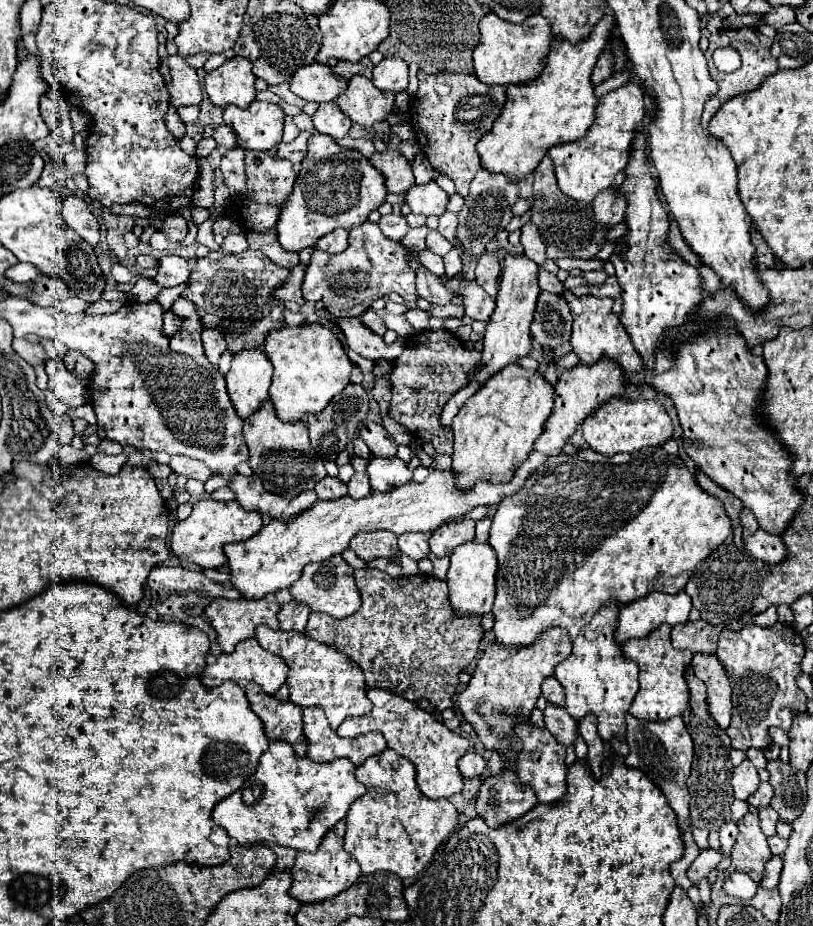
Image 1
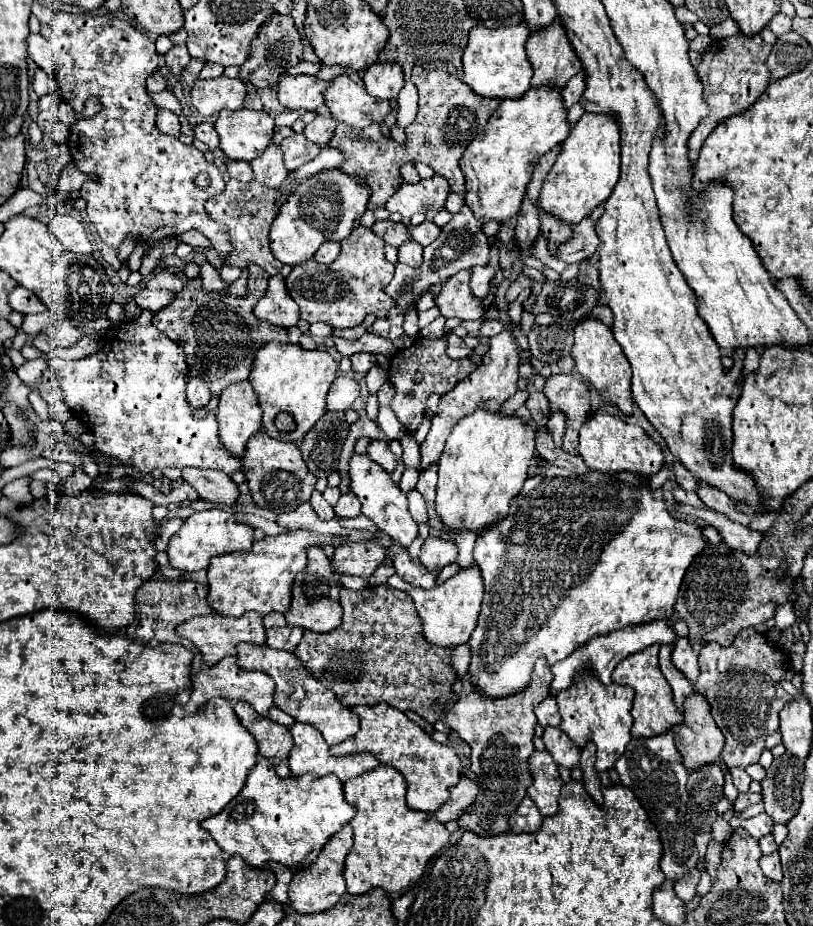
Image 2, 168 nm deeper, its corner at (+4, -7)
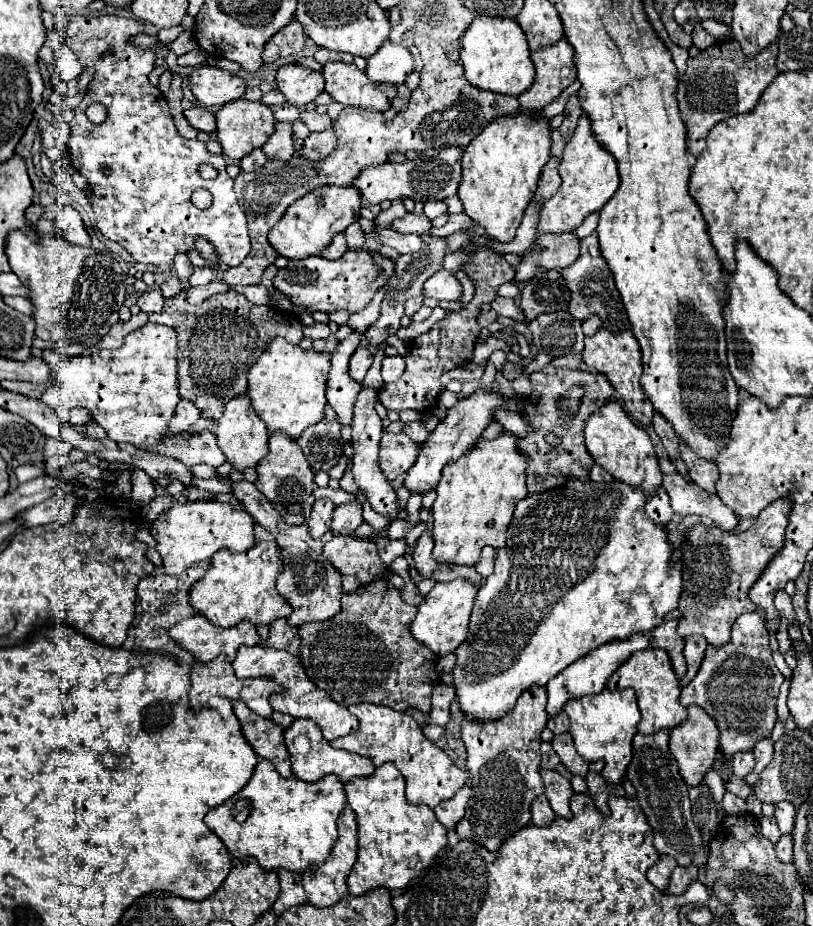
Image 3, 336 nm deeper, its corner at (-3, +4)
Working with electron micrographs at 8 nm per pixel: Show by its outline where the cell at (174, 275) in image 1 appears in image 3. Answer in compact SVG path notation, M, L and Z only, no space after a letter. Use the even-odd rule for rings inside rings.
M150 288L138 298L138 306L142 312L160 312L164 306L164 296L160 288Z

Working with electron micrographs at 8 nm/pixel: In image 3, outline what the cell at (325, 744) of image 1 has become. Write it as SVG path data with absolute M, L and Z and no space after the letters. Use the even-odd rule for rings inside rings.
M294 720L292 726L286 728L284 738L286 738L286 746L288 746L288 752L290 752L290 760L292 760L292 772L300 780L314 782L314 780L320 780L324 774L336 774L342 782L348 782L354 776L372 776L374 770L376 770L372 760L368 760L360 754L350 754L346 750L332 748L324 740L320 726L312 724L312 720Z

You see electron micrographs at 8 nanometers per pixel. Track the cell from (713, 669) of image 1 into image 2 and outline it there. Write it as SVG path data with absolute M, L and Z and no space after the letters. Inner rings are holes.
M689 695L683 705L683 723L671 729L687 771L697 771L711 763L721 765L721 749L725 737L713 723L707 705L709 703L705 703L701 695Z

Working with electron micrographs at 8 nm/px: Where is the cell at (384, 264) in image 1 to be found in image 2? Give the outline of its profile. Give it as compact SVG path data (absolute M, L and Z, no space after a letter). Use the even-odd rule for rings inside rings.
M357 227L341 241L341 253L331 265L319 265L315 259L295 265L285 277L285 287L291 299L301 307L301 319L307 323L323 321L333 329L345 329L361 325L371 313L375 315L395 307L393 299L385 293L391 279L393 265L383 255L383 241L367 227Z

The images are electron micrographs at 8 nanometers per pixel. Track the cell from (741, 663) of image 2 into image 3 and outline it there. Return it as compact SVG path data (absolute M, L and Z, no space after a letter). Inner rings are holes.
M750 612L734 622L728 644L706 648L704 662L696 678L682 688L680 702L684 706L698 704L716 720L720 750L724 756L732 756L736 752L752 752L760 740L770 738L776 724L776 700L782 682L784 676L772 660L768 628L758 612Z

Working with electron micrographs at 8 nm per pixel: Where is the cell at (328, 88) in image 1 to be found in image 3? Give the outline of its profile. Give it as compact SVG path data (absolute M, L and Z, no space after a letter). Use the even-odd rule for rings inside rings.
M298 64L282 66L276 74L276 82L278 90L286 96L288 104L294 104L298 108L306 106L308 102L314 102L314 98L324 92L322 72Z

